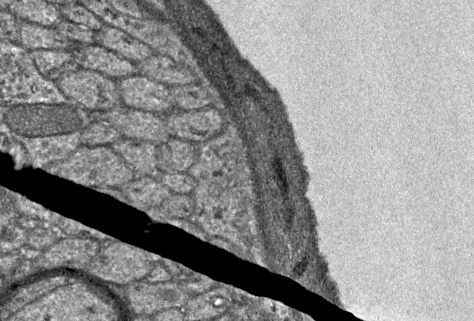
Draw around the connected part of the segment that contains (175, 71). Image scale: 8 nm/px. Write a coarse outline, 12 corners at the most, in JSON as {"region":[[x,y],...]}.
{"region":[[153,54],[135,63],[138,74],[168,87],[197,83],[170,57]]}

